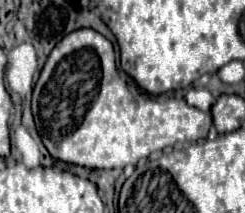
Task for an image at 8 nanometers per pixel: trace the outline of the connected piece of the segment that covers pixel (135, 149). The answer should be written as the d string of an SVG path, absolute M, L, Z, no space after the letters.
M81 28L67 34L49 54L41 76L33 88L33 118L41 142L49 154L67 164L77 164L85 168L101 170L123 170L127 164L137 164L141 158L149 158L153 152L173 148L177 142L199 142L207 138L207 132L213 124L209 112L201 112L189 106L183 98L171 98L165 102L147 102L137 104L127 84L121 80L115 66L113 44L91 28Z

